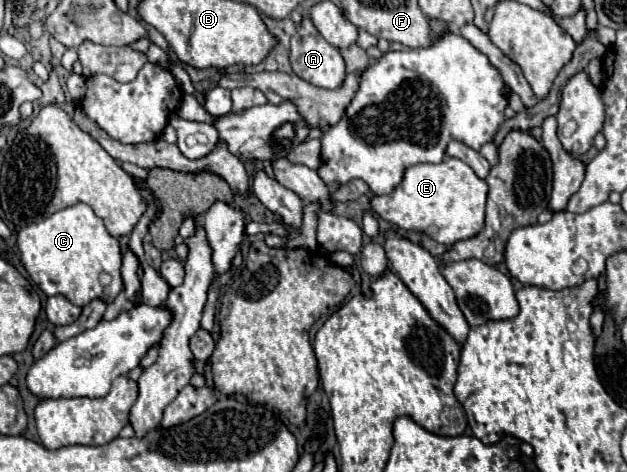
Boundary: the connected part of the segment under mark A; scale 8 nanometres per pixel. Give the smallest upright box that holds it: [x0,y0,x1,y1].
[290,16,346,88]

